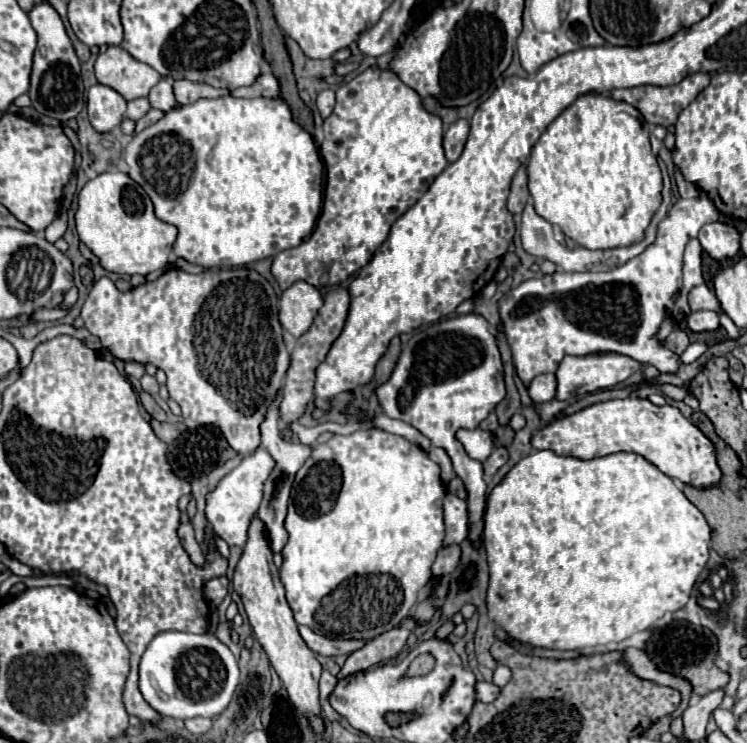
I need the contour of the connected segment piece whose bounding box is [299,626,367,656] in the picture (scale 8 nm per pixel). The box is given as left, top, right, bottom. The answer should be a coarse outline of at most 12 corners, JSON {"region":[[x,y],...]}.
{"region":[[299,626],[305,644],[321,656],[351,654],[361,640],[325,638]]}

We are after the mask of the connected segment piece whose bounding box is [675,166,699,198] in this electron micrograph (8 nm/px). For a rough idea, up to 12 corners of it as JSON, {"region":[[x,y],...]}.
{"region":[[675,166],[675,182],[680,198],[699,196],[699,188],[683,178]]}

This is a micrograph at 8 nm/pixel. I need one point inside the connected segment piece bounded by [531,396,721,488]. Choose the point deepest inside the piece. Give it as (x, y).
(661, 434)

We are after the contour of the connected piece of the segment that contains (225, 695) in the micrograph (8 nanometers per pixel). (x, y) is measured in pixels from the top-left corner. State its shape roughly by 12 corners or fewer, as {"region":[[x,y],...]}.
{"region":[[161,632],[139,666],[149,706],[219,716],[237,660],[213,632]]}

